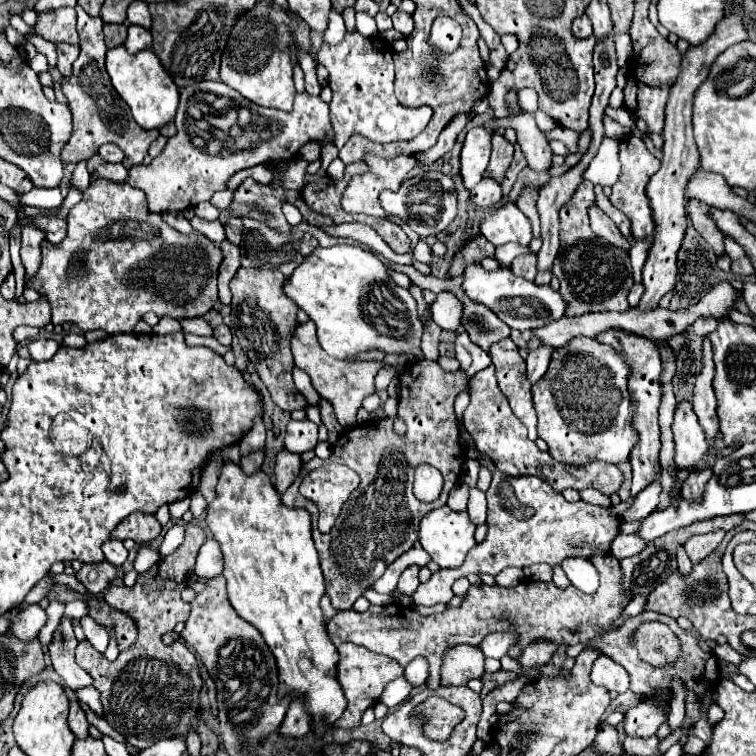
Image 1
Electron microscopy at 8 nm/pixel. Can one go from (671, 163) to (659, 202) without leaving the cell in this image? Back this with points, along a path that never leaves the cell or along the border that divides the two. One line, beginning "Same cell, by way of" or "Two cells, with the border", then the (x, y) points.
Same cell, by way of (667, 177)

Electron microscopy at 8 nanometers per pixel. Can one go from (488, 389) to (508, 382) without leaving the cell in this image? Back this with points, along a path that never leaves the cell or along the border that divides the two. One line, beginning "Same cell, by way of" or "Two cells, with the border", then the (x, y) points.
Two cells, with the border (492, 365), (495, 367), (495, 376), (500, 391), (508, 398), (514, 415), (526, 426), (527, 436), (532, 441), (535, 441)

